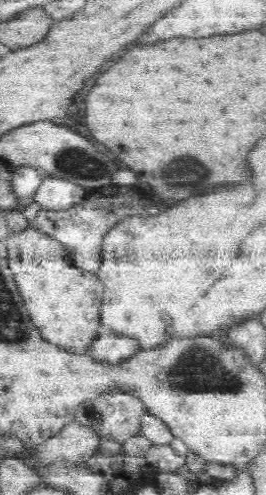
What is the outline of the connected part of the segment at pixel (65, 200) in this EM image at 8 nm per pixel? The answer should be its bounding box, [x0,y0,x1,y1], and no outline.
[34,176,86,210]

